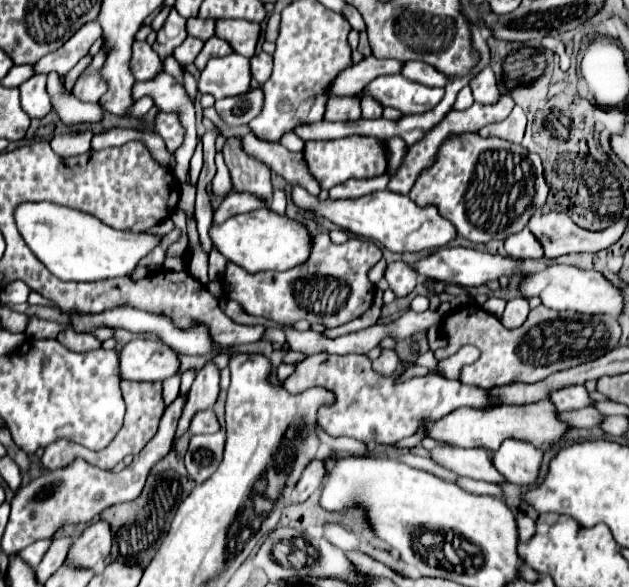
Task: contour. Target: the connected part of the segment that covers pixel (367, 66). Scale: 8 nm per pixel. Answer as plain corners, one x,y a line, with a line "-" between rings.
375,56
363,58
359,64
353,64
353,66
341,70
335,76
335,80
329,84
325,94
329,98
357,94
377,76
399,74
401,66
403,66
403,62
397,62
397,60
381,60
381,58
375,58

